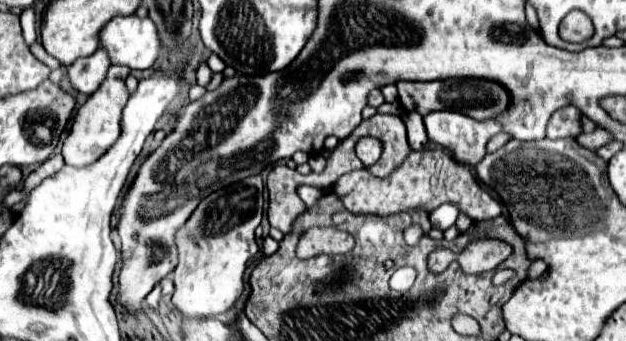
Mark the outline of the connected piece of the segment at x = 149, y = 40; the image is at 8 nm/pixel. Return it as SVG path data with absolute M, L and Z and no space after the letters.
M117 16L101 30L99 38L113 64L149 70L159 58L161 40L151 18Z

